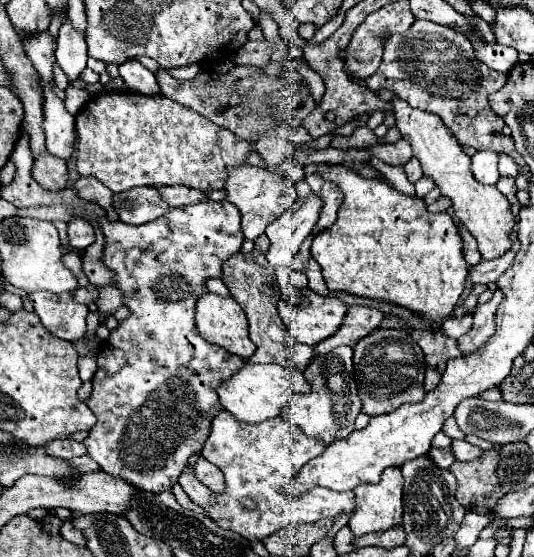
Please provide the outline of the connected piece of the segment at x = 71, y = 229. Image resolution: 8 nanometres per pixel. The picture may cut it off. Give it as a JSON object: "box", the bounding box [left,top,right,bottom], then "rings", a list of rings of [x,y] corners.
{"box":[68,219,94,249],"rings":[[[72,219],[68,223],[68,243],[74,249],[84,249],[94,243],[94,227],[84,219]]]}

